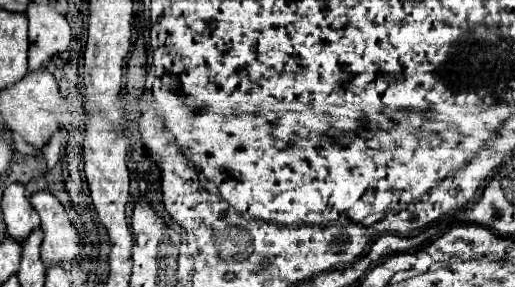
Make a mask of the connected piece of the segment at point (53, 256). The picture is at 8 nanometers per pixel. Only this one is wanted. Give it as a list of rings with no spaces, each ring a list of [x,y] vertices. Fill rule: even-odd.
[[[38,191],[30,197],[34,209],[40,215],[40,227],[44,231],[44,241],[40,245],[40,257],[44,265],[52,263],[80,263],[86,255],[80,251],[80,239],[76,227],[64,213],[62,203],[50,191]]]

